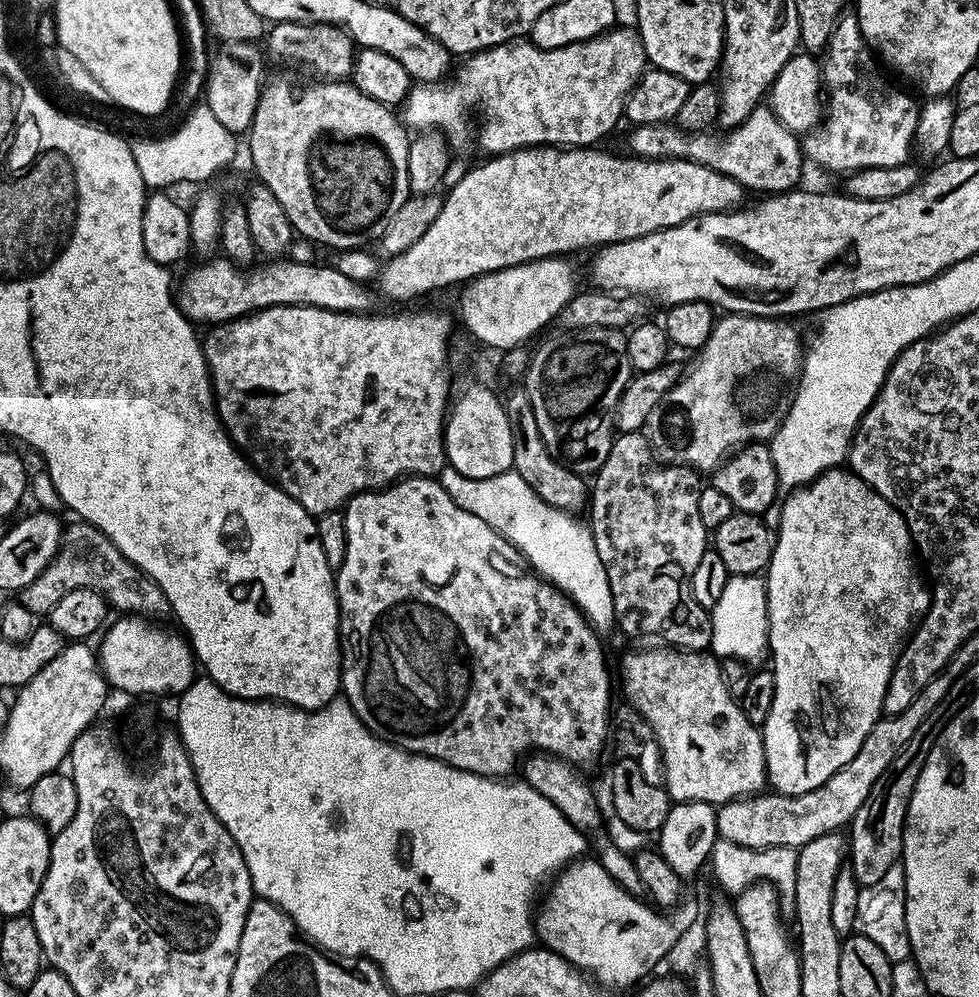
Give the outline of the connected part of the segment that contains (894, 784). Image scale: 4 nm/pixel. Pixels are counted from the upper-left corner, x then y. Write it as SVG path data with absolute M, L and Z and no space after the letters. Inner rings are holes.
M919 739L911 740L896 758L894 767L885 775L884 779L872 789L868 795L868 801L858 810L850 825L850 867L856 881L862 886L877 884L886 878L891 868L897 867L904 851L904 819L908 813L908 799L914 794L916 783L924 769L924 757L926 755L925 745L920 745Z

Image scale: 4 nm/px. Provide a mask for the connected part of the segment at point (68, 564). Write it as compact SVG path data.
M72 522L63 529L60 548L56 552L56 557L46 566L30 586L20 589L18 600L24 604L33 614L46 614L54 606L58 606L58 601L70 590L79 588L91 588L99 585L100 576L108 572L108 584L116 593L110 596L111 603L124 604L128 600L128 592L124 587L128 584L128 579L134 576L134 569L124 555L112 545L112 540L102 534L93 524L83 522Z

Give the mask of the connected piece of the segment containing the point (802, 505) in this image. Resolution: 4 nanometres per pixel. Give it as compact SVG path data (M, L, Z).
M844 466L828 469L816 477L811 484L789 491L788 496L779 505L780 529L774 532L772 557L766 569L766 587L768 590L768 647L776 674L771 677L772 705L762 725L764 737L764 757L768 767L767 783L772 784L781 796L797 796L806 794L818 786L822 786L839 768L844 768L858 754L866 734L881 719L884 712L884 695L892 677L892 668L909 639L910 633L921 623L928 611L930 603L929 589L924 589L924 580L916 569L917 553L914 551L912 531L908 528L903 511L897 505L880 496L868 483L858 478L856 473Z

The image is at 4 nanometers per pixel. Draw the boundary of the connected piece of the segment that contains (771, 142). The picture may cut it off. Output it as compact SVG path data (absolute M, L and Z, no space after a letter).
M757 110L744 121L738 128L725 131L724 136L716 136L712 132L696 132L689 139L687 136L676 130L672 124L644 124L633 127L628 136L627 151L637 158L646 160L662 160L665 158L684 158L695 161L697 164L706 165L716 172L726 174L734 178L749 193L756 194L779 194L791 192L797 187L800 180L800 171L806 165L806 157L802 151L801 141L796 140L794 133L788 129L789 125L783 120L777 120L771 111Z

